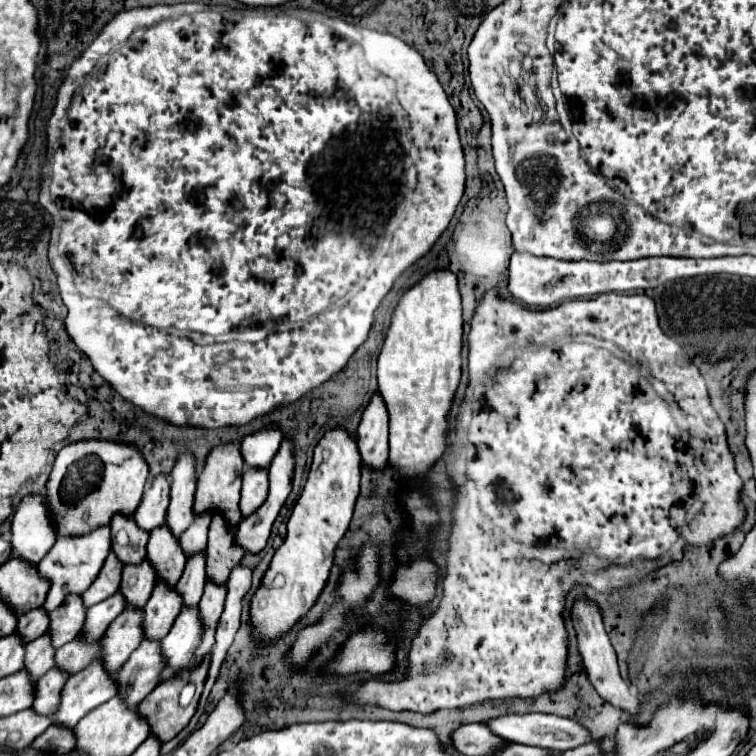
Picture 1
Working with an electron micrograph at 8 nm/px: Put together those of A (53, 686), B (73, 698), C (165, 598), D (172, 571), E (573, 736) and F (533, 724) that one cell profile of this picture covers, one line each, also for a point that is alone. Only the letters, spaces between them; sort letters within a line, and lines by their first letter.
A
B
C
D
E F

